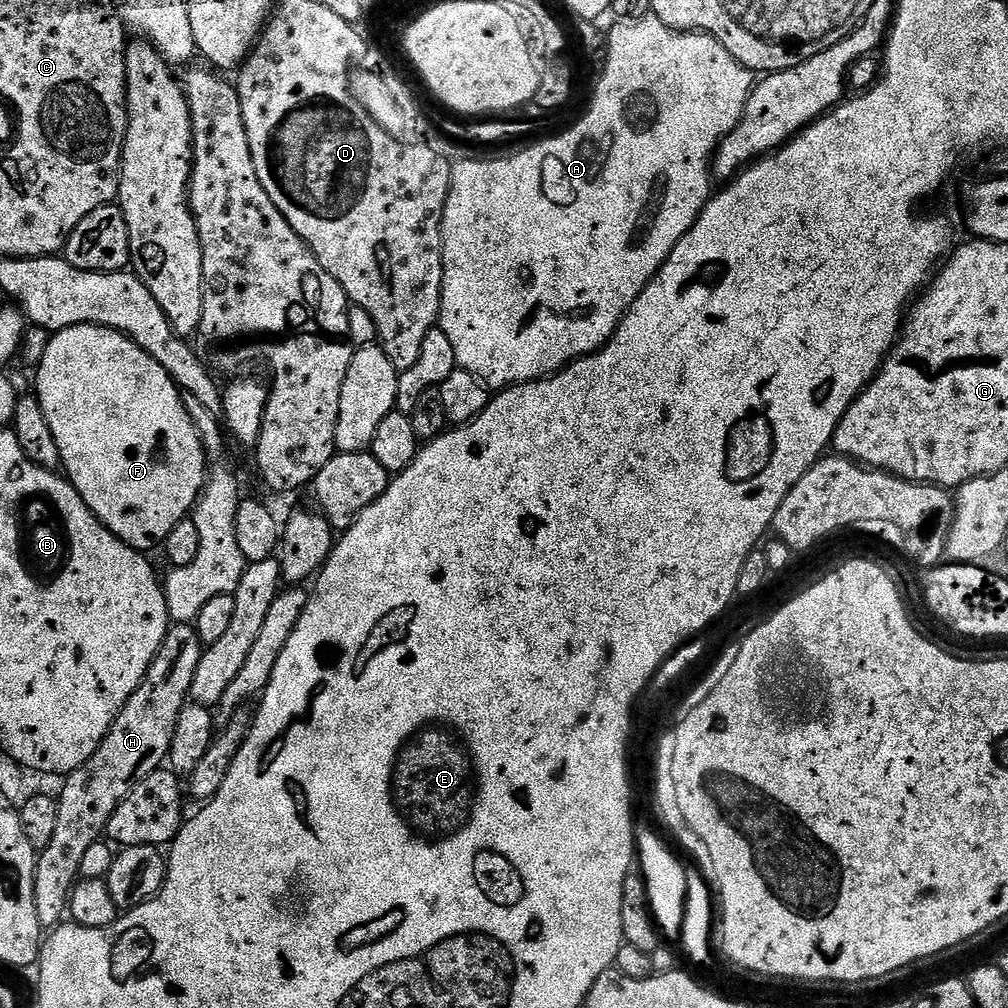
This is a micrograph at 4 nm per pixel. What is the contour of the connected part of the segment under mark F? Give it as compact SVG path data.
M79 324L55 333L48 340L35 372L34 394L40 399L42 414L46 414L46 423L50 425L50 431L54 434L54 442L58 442L58 454L63 471L86 502L88 509L119 540L126 542L132 548L145 554L151 553L151 548L159 549L170 534L170 530L174 530L178 522L189 519L190 513L196 507L196 501L200 499L200 494L204 490L204 482L208 479L210 467L208 456L204 452L204 440L200 437L200 431L194 426L188 408L184 404L184 396L170 378L170 374L166 374L166 370L158 366L158 362L154 362L154 358L150 358L150 354L146 354L146 350L139 348L129 336L123 336L113 328L100 328L97 324Z

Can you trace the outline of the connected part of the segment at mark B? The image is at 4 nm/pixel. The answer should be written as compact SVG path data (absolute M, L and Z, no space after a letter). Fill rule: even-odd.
M25 494L17 501L12 524L16 524L18 559L20 568L24 568L24 576L28 576L36 588L52 588L52 584L60 584L60 576L64 576L74 562L73 536L68 528L68 519L62 518L60 506L52 501L52 496Z

